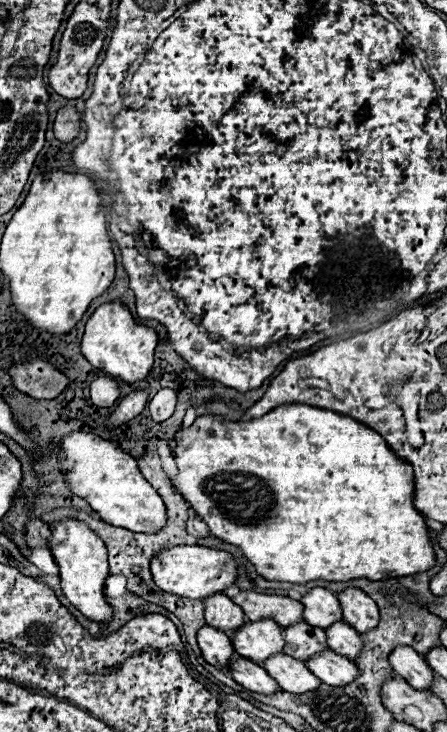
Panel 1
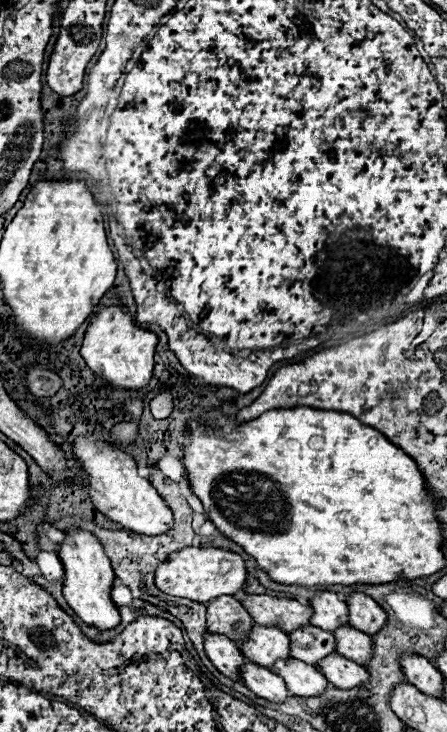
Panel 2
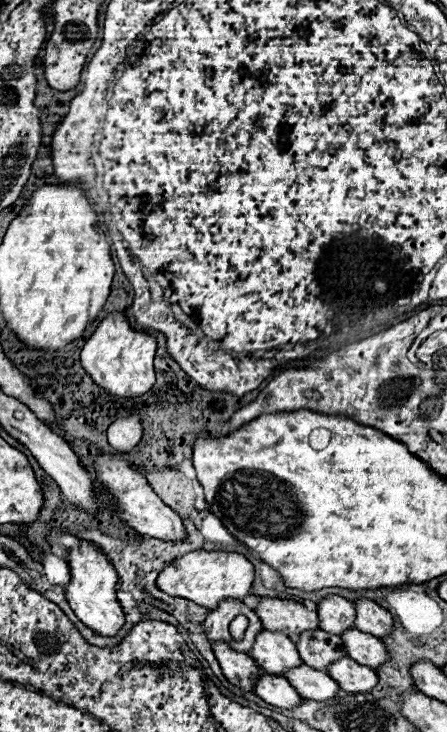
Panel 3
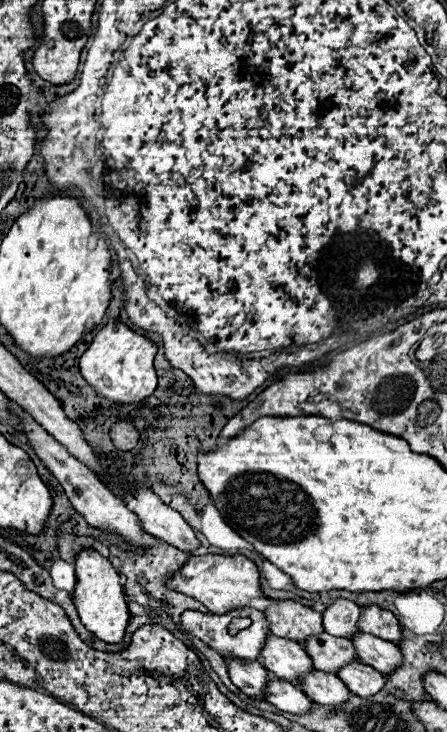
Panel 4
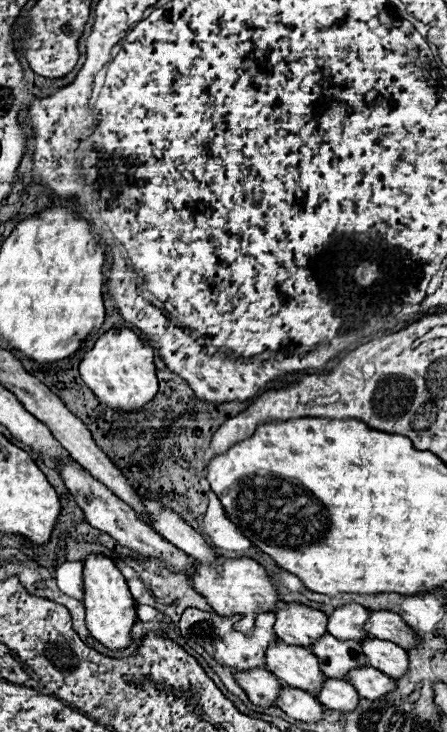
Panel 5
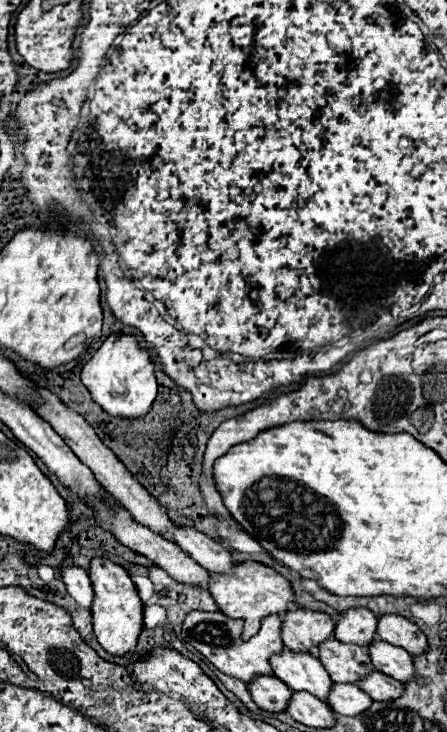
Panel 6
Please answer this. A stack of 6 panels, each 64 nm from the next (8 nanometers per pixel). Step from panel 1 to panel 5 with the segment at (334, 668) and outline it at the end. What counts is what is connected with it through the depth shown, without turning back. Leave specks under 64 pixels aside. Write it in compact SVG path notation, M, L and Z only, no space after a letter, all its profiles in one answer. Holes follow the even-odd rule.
M370 666L352 668L352 672L346 676L346 680L366 700L380 698L380 696L384 696L384 694L388 694L388 692L392 692L396 688L394 680L390 680L386 674L378 672L376 668L370 668Z

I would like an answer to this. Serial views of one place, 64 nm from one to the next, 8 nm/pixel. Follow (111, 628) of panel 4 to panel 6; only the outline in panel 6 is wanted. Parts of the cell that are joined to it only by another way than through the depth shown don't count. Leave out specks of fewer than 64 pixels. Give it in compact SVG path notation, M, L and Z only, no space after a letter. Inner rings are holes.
M92 558L90 562L90 584L94 590L94 600L90 606L92 612L92 630L102 648L116 656L126 656L134 652L138 634L142 628L142 600L136 594L136 588L126 574L126 570L106 558Z

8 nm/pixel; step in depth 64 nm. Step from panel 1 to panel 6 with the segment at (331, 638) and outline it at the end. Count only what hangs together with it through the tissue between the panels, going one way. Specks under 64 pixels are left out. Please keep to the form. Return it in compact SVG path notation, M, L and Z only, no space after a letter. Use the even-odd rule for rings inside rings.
M376 640L374 644L370 644L368 648L370 660L374 664L374 670L392 676L398 682L408 682L414 676L414 664L412 664L412 656L398 646L392 646L388 642Z

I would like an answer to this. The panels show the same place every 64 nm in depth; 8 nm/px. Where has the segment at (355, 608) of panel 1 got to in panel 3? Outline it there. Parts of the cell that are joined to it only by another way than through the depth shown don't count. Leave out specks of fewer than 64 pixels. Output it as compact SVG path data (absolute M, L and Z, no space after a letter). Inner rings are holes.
M368 598L354 600L354 608L356 608L356 620L354 620L356 630L374 634L378 638L390 634L392 614L388 610L380 608L374 600L368 600Z

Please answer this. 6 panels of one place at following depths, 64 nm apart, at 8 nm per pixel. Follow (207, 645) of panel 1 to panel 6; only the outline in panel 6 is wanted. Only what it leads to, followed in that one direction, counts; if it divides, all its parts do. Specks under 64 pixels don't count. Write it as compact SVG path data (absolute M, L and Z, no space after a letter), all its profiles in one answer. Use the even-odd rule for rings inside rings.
M254 676L248 684L248 692L252 696L252 700L268 712L284 712L286 704L290 700L290 688L286 688L286 684L282 684L282 680L278 680L276 676Z

